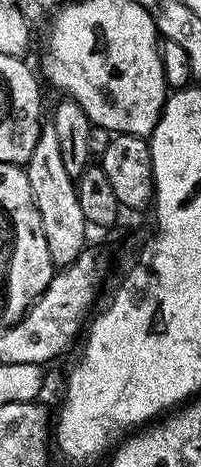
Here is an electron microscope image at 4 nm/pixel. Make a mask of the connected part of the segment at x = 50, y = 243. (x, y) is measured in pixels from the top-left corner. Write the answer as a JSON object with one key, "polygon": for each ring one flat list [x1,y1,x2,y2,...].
{"polygon":[[42,124,35,151,31,151,31,159,25,162,23,168,27,183,31,183,31,195,35,195,35,207,39,207,39,219,43,219,43,235,47,235,47,251,51,251,54,266,64,267,75,263,75,259,79,259,79,255,87,247,87,222,83,207,79,207,77,182,71,175,67,175,53,124]]}

